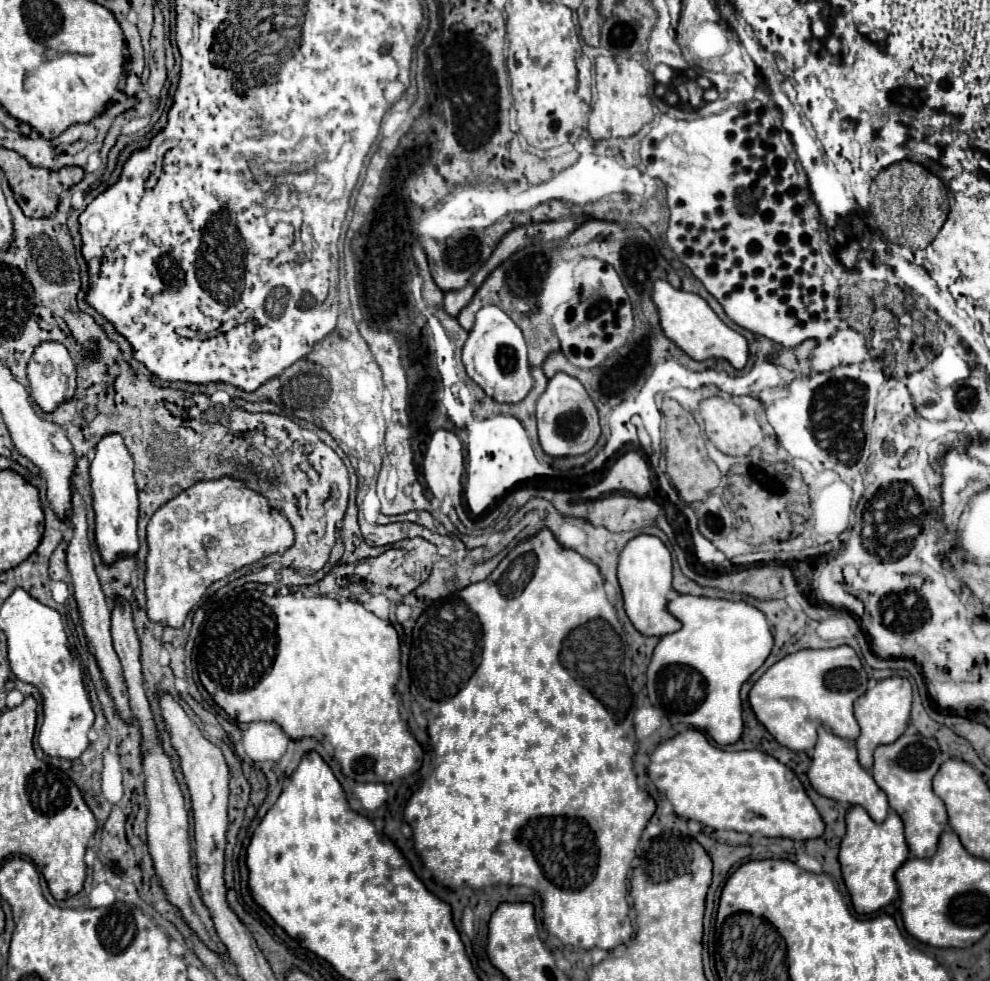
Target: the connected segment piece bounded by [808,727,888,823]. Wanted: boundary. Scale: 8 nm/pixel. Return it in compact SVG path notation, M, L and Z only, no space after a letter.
M818 727L818 743L816 743L814 753L812 753L812 763L810 763L810 769L808 769L808 779L810 779L812 787L822 797L830 797L834 801L848 803L848 805L862 805L866 809L866 813L876 823L882 823L886 819L886 815L888 815L886 793L876 785L872 775L866 769L860 767L858 757L856 757L854 741L836 737L834 733L826 731L824 727Z

